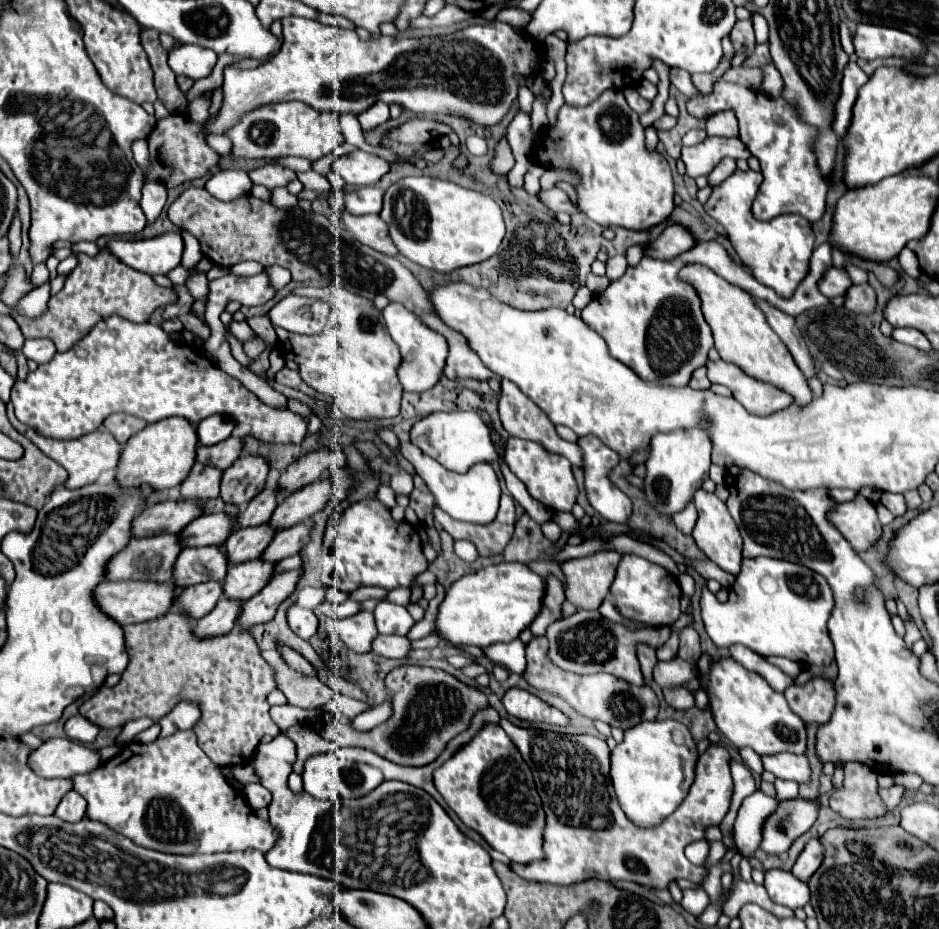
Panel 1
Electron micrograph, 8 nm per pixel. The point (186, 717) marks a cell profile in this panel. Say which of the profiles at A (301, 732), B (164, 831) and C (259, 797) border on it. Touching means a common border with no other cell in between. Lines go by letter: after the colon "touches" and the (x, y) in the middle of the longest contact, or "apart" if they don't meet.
A: apart
B: touches (177, 730)
C: apart

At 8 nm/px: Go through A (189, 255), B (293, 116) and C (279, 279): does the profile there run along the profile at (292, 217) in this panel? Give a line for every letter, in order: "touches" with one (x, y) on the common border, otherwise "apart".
A: touches (195, 238)
B: apart
C: touches (282, 267)

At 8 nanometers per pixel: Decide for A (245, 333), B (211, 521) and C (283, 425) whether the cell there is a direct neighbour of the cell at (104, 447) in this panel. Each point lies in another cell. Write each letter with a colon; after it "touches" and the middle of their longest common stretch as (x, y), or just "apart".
A: apart
B: apart
C: touches (42, 432)

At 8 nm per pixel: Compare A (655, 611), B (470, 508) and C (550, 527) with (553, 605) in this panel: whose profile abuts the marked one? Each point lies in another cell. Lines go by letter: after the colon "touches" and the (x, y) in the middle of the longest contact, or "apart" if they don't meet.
A: apart
B: apart
C: apart

